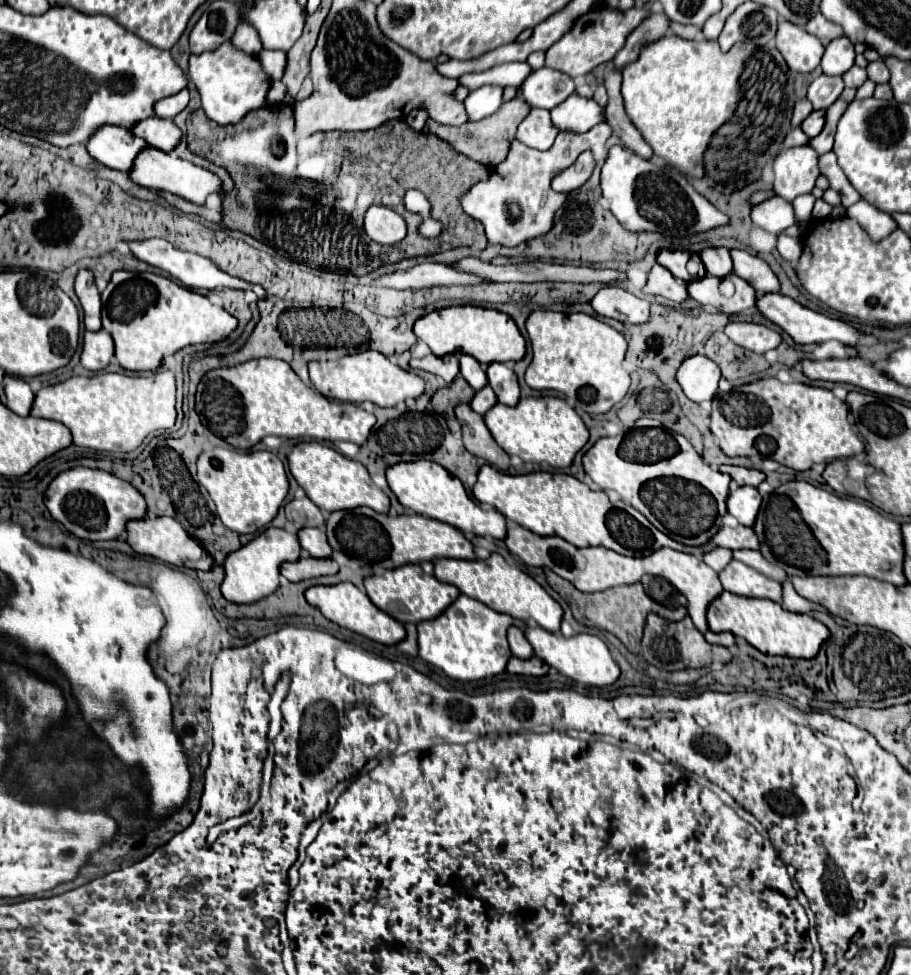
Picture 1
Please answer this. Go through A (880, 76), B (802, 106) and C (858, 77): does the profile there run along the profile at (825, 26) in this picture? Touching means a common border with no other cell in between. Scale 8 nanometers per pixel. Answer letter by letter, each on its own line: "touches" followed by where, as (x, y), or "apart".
A: apart
B: apart
C: apart

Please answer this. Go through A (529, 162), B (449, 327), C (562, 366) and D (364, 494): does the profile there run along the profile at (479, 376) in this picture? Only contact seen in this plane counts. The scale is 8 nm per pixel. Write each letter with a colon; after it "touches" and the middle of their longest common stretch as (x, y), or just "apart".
A: apart
B: touches (475, 358)
C: apart
D: apart

